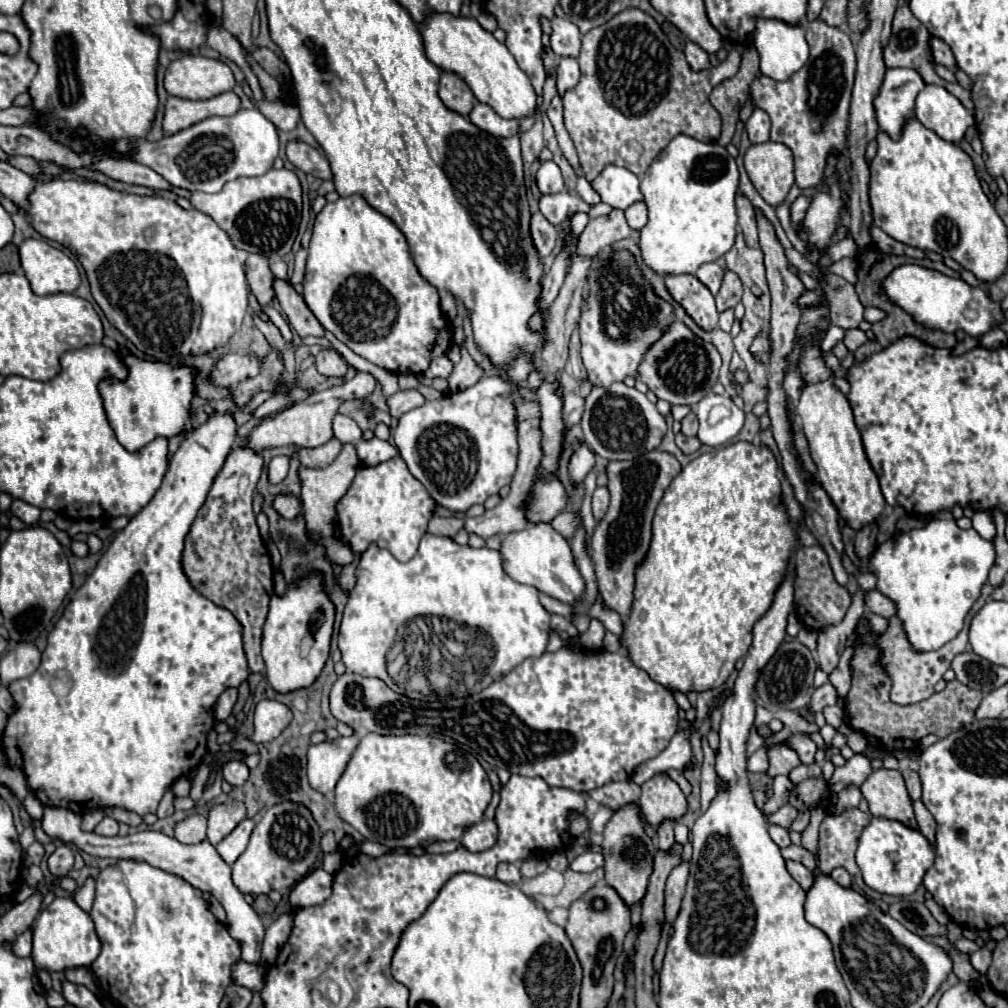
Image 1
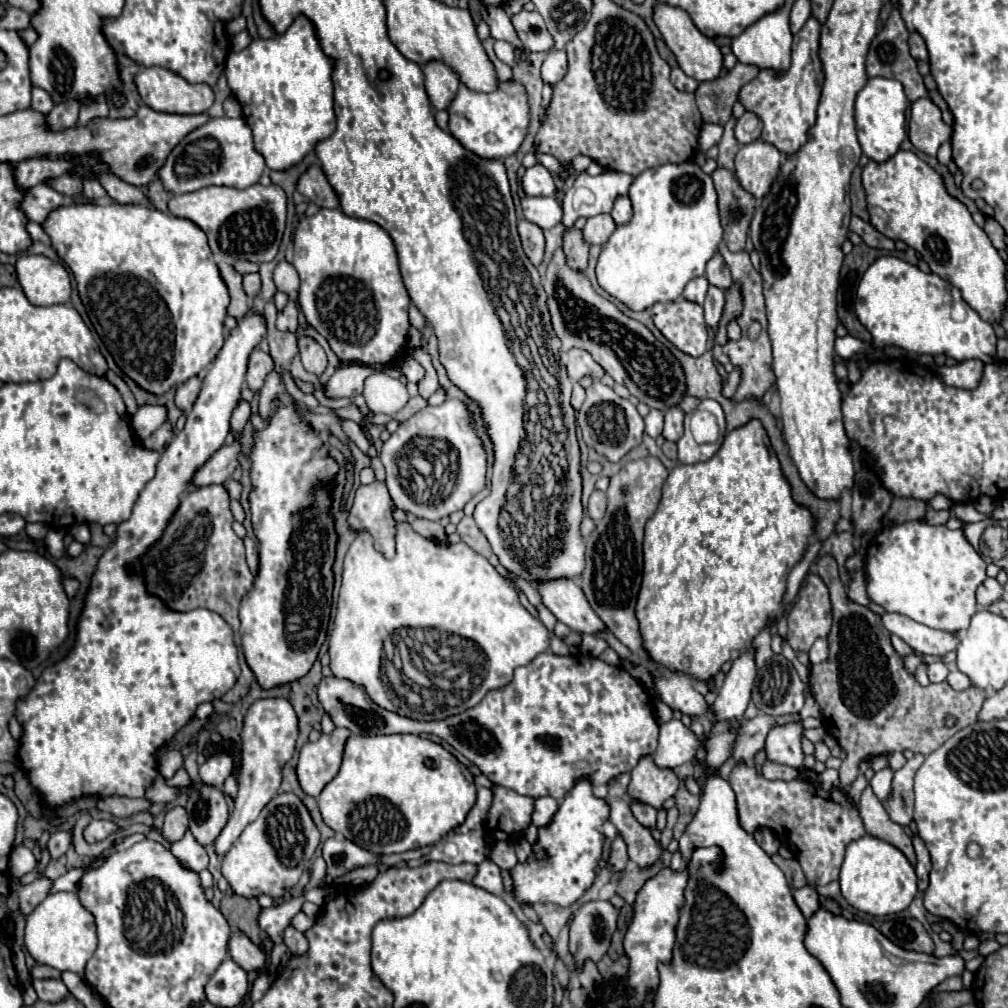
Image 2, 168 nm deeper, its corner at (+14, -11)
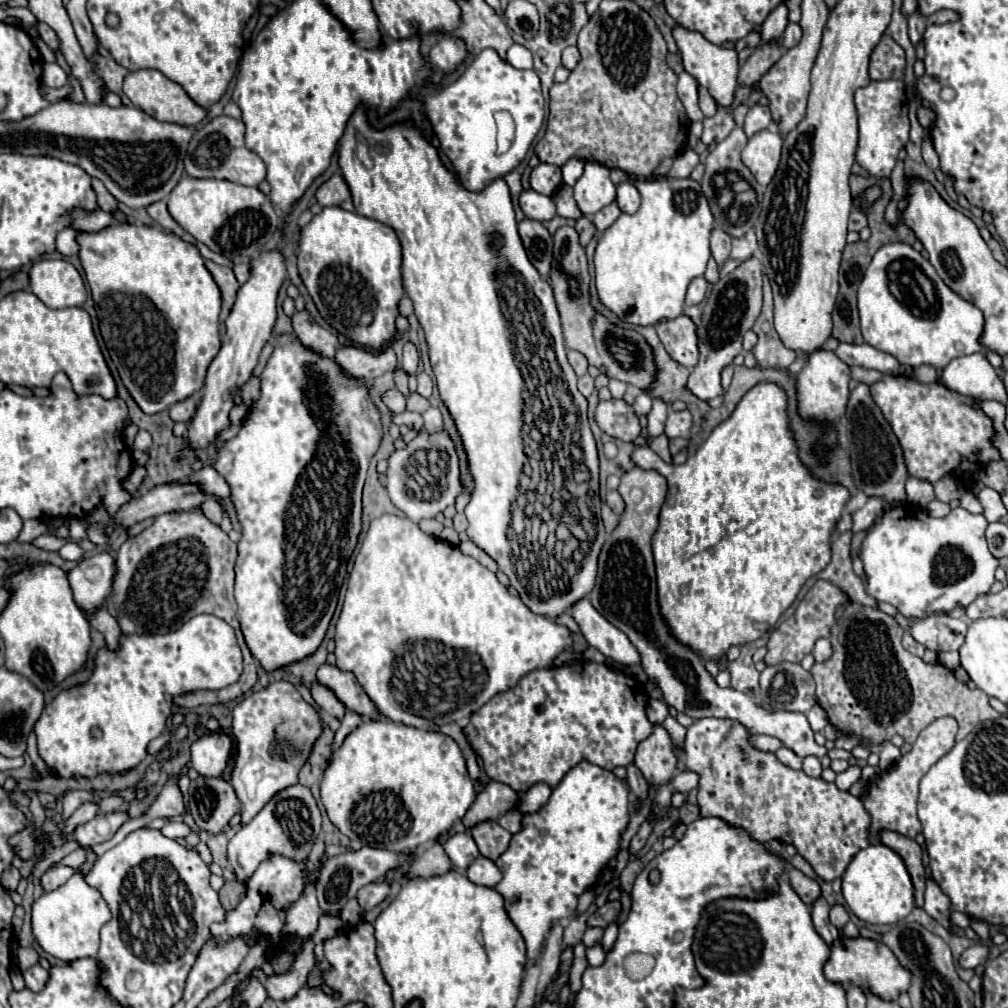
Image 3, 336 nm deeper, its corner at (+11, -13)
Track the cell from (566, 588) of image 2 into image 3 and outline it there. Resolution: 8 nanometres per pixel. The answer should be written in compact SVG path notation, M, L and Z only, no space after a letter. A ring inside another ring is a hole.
M587 598L571 608L571 616L579 622L587 642L607 658L613 658L613 662L623 666L635 666L641 662L641 656L631 640L619 628L609 624Z

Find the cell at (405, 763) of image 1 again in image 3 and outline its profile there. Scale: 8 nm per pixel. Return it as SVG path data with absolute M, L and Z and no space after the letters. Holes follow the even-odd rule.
M385 718L365 720L357 726L333 752L321 780L321 800L329 820L339 826L351 842L357 838L363 846L375 846L389 852L405 852L437 840L453 822L465 816L475 802L475 796L475 784L467 774L465 758L453 738L443 732L419 730Z

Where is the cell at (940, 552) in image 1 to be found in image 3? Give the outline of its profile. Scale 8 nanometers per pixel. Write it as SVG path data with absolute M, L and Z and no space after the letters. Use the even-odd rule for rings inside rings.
M899 504L887 508L881 522L867 528L859 548L859 558L865 568L865 590L877 602L893 604L903 616L931 616L939 610L953 610L957 604L971 604L977 596L989 592L995 582L993 574L999 560L989 552L985 528L987 520L983 514L971 514L965 508L953 508L943 518L929 516L927 510L913 504Z

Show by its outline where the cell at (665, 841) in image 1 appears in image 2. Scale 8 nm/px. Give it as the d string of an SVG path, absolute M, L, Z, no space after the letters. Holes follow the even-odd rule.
M630 802L630 808L642 826L646 826L648 830L656 830L656 810L654 808L648 808L646 804L640 804L640 802Z

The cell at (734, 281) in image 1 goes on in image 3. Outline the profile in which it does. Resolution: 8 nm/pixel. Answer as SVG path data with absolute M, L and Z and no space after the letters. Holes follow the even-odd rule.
M713 228L713 232L711 232L711 252L713 252L713 258L717 260L717 264L723 266L725 260L727 260L727 254L731 252L731 236L725 230Z

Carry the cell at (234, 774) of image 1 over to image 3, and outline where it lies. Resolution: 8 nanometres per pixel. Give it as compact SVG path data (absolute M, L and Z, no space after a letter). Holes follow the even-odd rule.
M213 732L197 738L189 750L191 768L195 768L201 776L221 776L229 762L231 738L227 734Z

